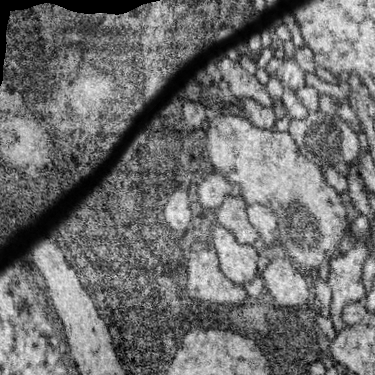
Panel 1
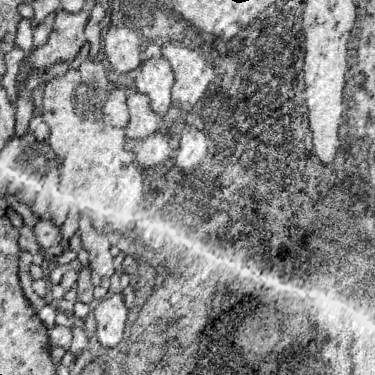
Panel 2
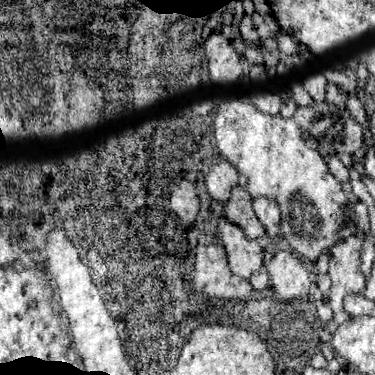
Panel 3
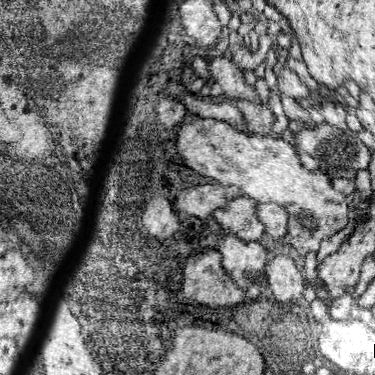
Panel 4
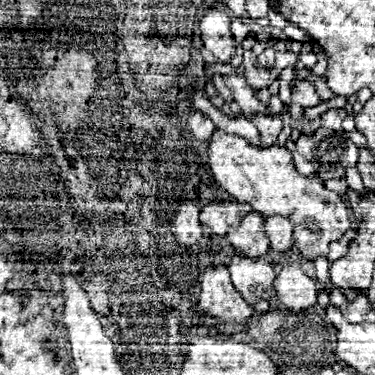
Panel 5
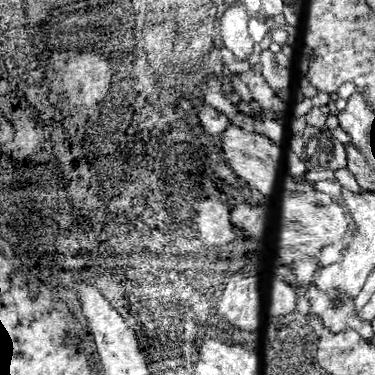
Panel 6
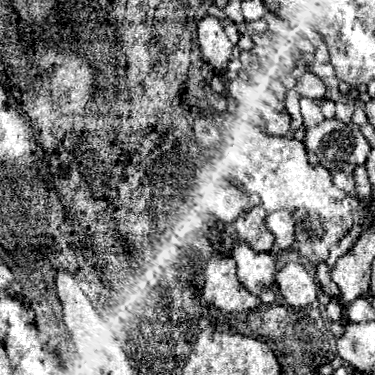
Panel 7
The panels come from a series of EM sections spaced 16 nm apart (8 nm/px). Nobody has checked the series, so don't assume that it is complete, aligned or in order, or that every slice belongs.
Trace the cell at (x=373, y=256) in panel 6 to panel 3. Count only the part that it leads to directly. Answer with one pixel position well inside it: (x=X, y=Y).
(x=347, y=276)

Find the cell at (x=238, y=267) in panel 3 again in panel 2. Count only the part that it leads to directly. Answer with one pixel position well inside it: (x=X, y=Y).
(x=155, y=78)

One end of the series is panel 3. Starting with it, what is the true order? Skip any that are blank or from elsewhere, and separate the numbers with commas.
3, 1, 2, 7, 4, 5, 6

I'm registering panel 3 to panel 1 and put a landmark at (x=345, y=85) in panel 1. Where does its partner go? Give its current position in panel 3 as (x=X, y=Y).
(x=353, y=73)

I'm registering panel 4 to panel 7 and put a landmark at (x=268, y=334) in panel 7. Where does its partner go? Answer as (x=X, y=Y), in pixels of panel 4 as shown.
(x=253, y=330)

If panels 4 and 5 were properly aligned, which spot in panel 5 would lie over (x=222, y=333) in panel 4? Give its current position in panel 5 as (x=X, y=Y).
(x=234, y=344)

